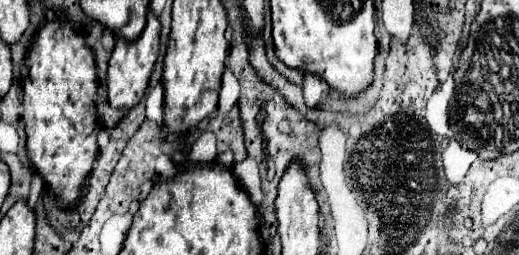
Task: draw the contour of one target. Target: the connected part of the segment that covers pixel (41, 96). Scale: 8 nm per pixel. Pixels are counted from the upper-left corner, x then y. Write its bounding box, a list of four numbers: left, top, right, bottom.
[23,22,99,206]

